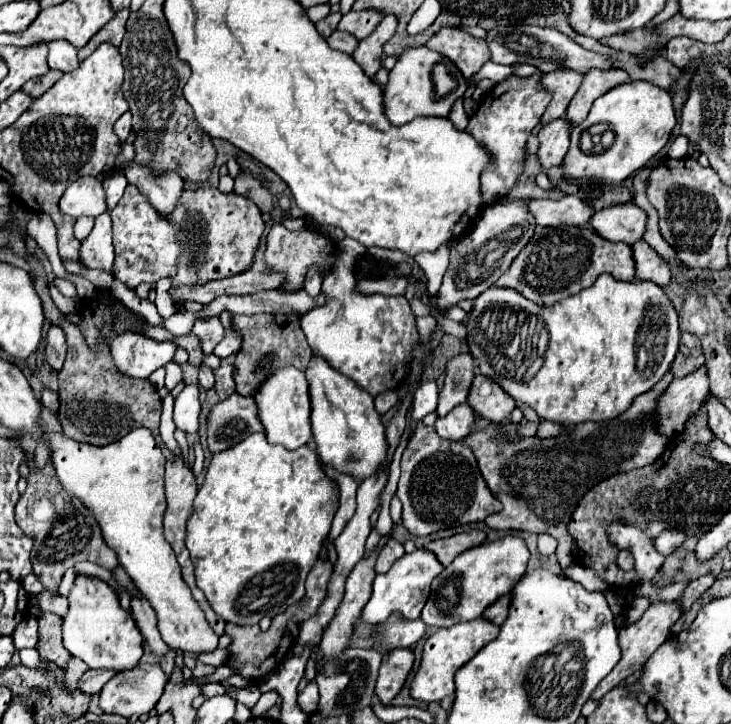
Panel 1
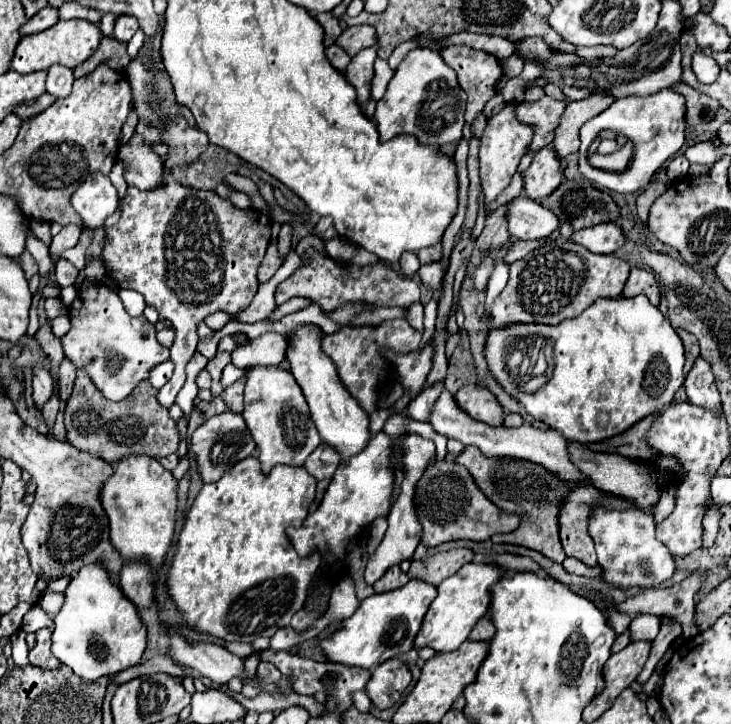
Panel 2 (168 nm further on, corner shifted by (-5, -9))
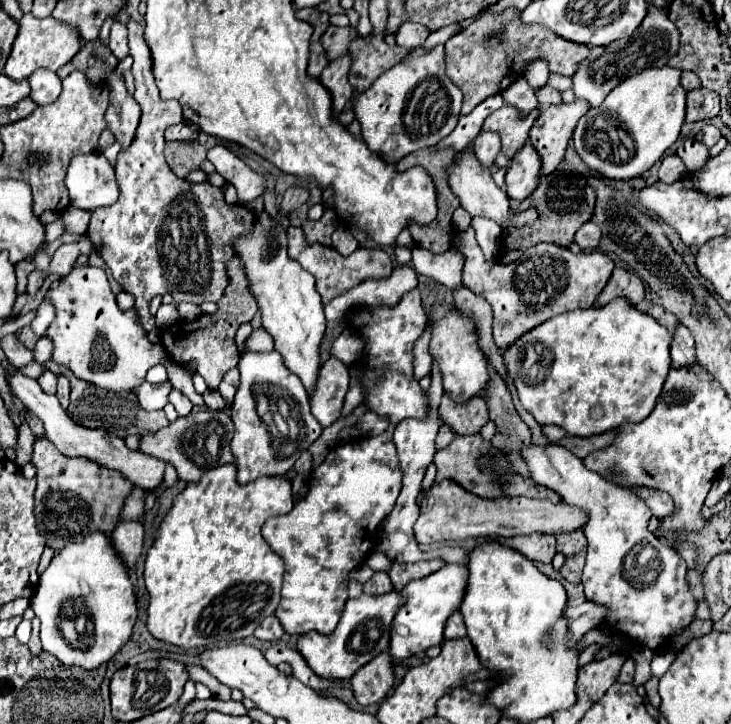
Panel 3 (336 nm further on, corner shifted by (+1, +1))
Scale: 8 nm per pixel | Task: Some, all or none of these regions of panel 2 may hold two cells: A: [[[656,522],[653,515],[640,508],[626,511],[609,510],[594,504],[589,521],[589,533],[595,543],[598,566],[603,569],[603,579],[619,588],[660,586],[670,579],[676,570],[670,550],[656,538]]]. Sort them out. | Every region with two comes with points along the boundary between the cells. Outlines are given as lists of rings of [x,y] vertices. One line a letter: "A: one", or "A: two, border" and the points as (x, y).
A: one

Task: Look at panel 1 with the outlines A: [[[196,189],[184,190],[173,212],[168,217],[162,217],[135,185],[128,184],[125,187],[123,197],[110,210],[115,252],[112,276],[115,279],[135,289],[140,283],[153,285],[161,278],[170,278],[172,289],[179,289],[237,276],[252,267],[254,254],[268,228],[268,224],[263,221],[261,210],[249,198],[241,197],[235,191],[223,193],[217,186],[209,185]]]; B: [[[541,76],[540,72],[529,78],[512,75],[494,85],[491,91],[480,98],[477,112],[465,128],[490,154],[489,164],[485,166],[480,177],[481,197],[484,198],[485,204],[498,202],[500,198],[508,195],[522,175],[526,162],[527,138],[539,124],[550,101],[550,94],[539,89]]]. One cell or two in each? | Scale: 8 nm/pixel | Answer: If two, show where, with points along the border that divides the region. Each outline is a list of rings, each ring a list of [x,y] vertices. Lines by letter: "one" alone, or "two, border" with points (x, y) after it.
A: one
B: one

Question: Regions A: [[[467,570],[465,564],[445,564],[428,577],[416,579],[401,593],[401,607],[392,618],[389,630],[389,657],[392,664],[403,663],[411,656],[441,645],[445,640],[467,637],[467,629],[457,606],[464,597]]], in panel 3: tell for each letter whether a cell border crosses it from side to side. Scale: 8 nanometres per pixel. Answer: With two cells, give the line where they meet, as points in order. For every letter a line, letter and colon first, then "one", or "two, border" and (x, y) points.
A: two, border (456, 611), (444, 622), (442, 638), (444, 640)

